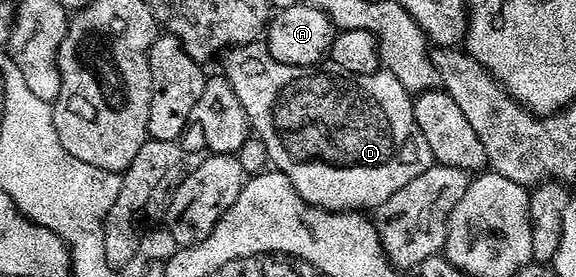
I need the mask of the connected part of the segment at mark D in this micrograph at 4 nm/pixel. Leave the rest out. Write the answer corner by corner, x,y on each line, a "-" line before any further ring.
263,42
239,44
237,47
230,49
222,57
222,60
222,75
226,76
233,94
237,94
237,98
247,115
247,123
253,129
254,135
264,144
268,161
281,174
285,174
285,178
289,178
289,182
293,182
293,190
297,190
297,194
306,204
312,204
330,212
374,210
378,208
381,202
385,202
385,198
393,198
393,194
397,194
397,190
401,190
401,186
413,182
413,178
417,178
417,174
425,174
425,170
431,168
433,161
429,150
429,142
425,142
425,134
421,134
421,126
417,126
417,118
413,118
412,93
407,92
405,86
401,86
401,82
397,82
397,78
393,78
391,72
380,70
373,74
356,76
354,72
340,72
338,70
322,72
322,67
319,66
310,68
293,66
285,62
277,62
273,58
273,54
269,54
266,43

